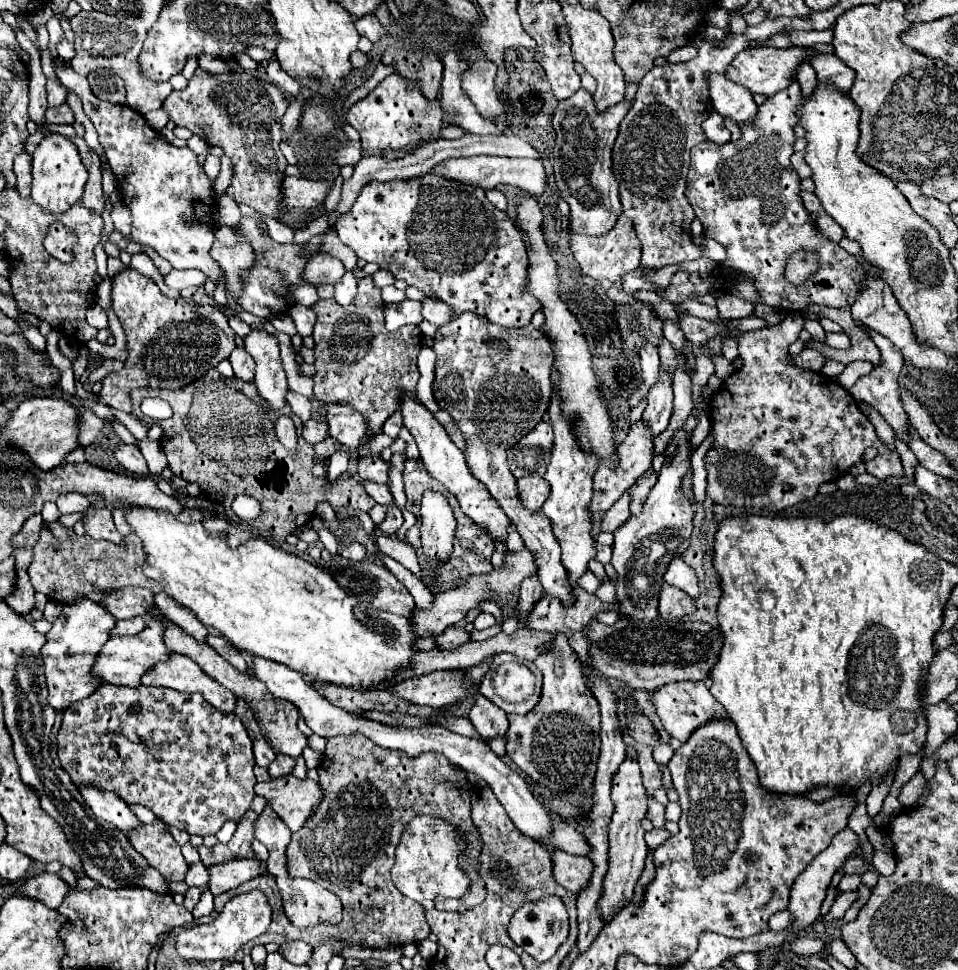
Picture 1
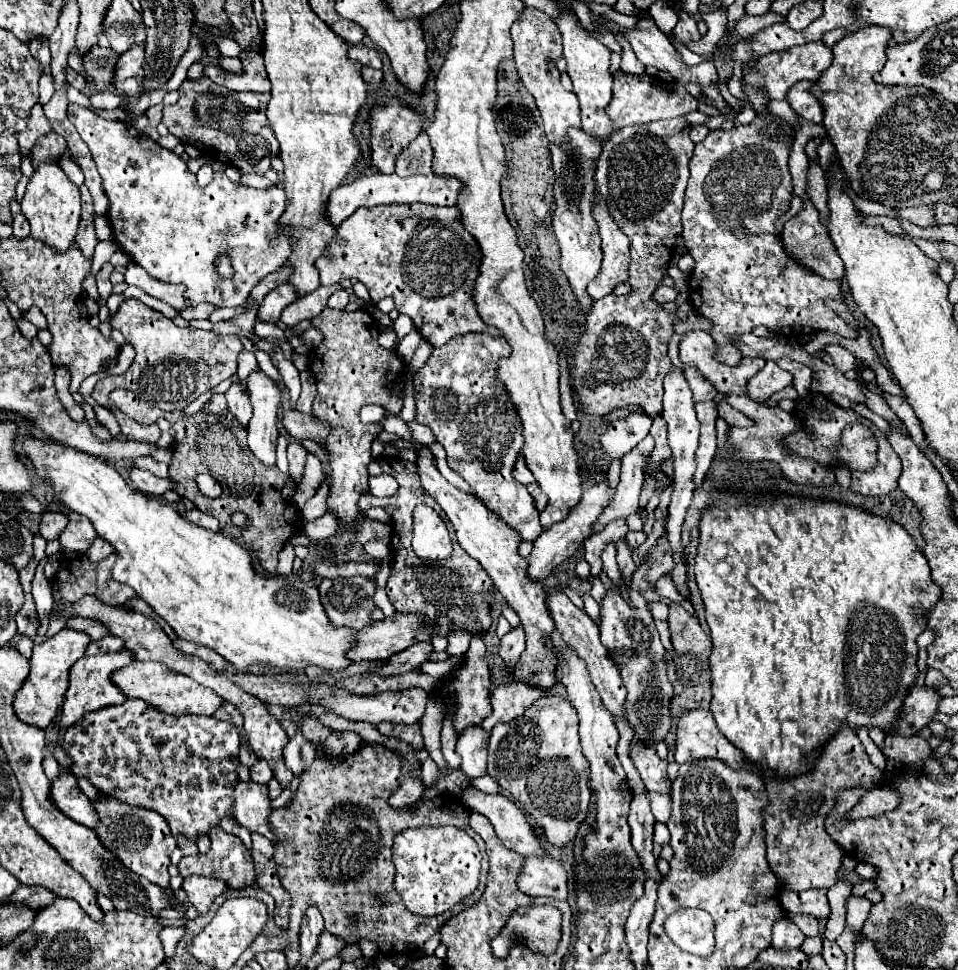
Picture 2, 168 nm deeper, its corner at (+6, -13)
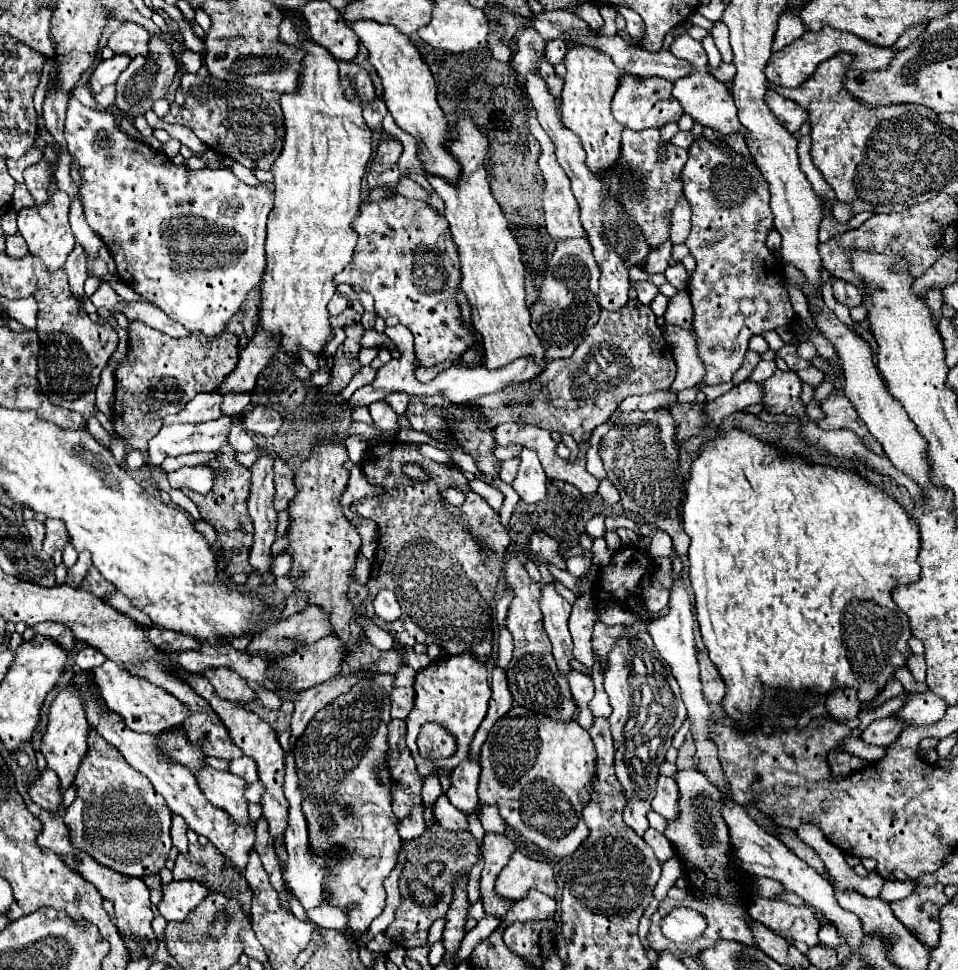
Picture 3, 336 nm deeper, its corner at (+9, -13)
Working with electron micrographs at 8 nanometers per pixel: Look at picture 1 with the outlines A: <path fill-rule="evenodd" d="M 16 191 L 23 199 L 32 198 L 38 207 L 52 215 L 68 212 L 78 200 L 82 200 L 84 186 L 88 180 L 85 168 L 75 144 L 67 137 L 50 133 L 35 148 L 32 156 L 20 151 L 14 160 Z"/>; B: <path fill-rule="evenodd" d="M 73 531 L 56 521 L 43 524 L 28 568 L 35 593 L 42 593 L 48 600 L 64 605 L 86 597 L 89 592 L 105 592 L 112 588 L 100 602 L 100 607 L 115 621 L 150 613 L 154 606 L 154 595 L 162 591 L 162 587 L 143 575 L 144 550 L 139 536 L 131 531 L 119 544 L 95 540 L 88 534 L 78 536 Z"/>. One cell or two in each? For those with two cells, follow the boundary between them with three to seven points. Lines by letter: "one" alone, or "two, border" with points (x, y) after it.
A: two, border (32, 156), (30, 161), (30, 196)
B: two, border (113, 589), (124, 586), (146, 587), (153, 595)

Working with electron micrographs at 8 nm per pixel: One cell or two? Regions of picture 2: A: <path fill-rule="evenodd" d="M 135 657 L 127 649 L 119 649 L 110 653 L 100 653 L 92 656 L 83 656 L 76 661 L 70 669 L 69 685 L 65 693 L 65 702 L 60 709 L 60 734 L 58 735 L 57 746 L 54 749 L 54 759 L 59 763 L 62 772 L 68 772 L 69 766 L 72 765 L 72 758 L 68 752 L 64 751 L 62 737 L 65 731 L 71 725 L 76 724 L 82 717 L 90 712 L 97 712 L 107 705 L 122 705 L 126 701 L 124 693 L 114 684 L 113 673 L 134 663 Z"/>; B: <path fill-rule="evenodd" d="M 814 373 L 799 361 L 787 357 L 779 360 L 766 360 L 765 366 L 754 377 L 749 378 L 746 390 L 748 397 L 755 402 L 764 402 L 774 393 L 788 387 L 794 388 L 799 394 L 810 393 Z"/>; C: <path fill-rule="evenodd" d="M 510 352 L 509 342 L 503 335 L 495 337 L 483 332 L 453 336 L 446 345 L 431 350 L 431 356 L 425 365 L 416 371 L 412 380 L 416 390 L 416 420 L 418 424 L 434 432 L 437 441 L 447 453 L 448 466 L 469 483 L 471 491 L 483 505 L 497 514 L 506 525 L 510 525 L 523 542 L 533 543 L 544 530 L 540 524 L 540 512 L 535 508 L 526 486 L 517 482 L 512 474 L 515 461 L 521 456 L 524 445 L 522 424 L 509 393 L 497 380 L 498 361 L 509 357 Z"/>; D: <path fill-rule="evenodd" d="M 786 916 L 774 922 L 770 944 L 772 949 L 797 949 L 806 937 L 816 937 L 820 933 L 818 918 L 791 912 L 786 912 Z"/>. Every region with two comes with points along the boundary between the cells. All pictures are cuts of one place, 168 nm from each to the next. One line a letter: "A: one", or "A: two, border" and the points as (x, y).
A: one
B: two, border (776, 362), (780, 368), (787, 370), (792, 375), (791, 386)
C: one
D: two, border (787, 918), (792, 920), (806, 936)

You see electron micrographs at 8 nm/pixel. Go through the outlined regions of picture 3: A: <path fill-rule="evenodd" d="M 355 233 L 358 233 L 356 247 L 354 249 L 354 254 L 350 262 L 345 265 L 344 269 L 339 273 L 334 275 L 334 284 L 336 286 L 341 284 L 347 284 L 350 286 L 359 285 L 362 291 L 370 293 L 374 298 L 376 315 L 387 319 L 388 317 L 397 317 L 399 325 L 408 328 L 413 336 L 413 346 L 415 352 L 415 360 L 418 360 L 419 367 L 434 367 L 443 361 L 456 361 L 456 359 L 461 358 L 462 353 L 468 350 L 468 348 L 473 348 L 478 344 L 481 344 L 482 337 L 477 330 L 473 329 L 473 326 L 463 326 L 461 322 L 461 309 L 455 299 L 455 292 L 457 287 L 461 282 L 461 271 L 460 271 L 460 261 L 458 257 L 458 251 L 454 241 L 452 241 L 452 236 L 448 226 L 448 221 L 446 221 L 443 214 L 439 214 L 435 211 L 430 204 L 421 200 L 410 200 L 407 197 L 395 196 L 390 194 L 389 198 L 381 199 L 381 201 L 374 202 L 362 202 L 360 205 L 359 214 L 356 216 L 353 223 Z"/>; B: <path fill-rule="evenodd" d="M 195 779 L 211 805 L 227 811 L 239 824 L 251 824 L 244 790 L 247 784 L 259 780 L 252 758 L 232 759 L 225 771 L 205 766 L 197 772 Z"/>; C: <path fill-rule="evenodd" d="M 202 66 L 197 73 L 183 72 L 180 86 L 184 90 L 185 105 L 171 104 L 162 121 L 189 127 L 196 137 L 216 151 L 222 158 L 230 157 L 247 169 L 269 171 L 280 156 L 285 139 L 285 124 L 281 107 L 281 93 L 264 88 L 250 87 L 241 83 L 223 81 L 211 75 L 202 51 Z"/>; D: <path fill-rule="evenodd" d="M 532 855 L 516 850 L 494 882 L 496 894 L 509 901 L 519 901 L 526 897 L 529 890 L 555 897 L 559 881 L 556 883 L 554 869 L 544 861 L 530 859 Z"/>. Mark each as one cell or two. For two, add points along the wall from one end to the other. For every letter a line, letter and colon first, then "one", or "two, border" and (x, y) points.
A: one
B: two, border (226, 770), (239, 776), (246, 784)
C: one
D: one

